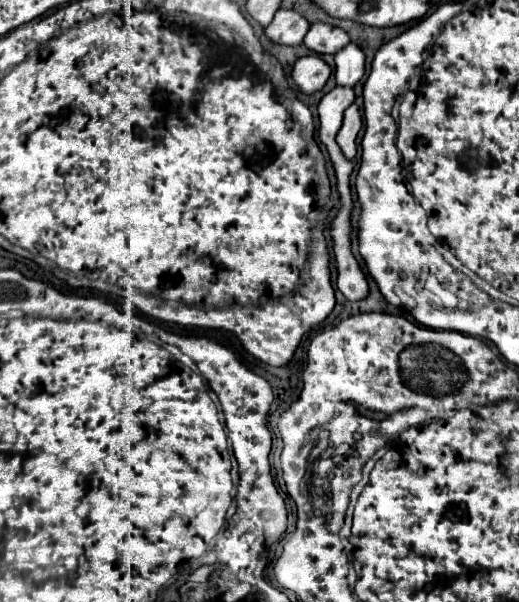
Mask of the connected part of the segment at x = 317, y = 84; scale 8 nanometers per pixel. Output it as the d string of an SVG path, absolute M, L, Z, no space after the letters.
M304 56L296 60L290 76L302 94L314 94L324 88L330 76L330 66L318 56Z

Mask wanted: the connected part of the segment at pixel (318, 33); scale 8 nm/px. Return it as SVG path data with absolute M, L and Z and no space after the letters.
M312 24L304 44L308 50L316 52L316 54L336 54L338 50L342 50L346 44L350 42L348 34L340 28L330 28L326 24Z

